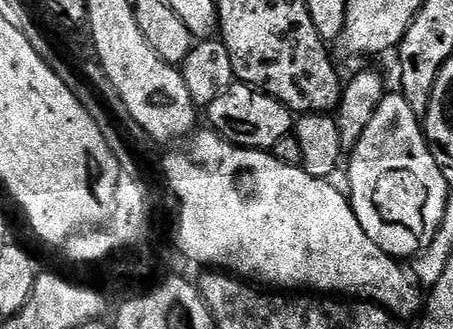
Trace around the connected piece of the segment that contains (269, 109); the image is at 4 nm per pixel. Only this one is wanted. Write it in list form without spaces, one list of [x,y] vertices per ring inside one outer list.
[[[239,81],[233,82],[226,93],[214,97],[206,108],[208,115],[207,126],[221,135],[227,143],[236,147],[244,147],[247,151],[268,151],[282,137],[293,134],[294,115],[286,105],[282,105],[265,91],[257,91],[255,87],[248,87]]]

